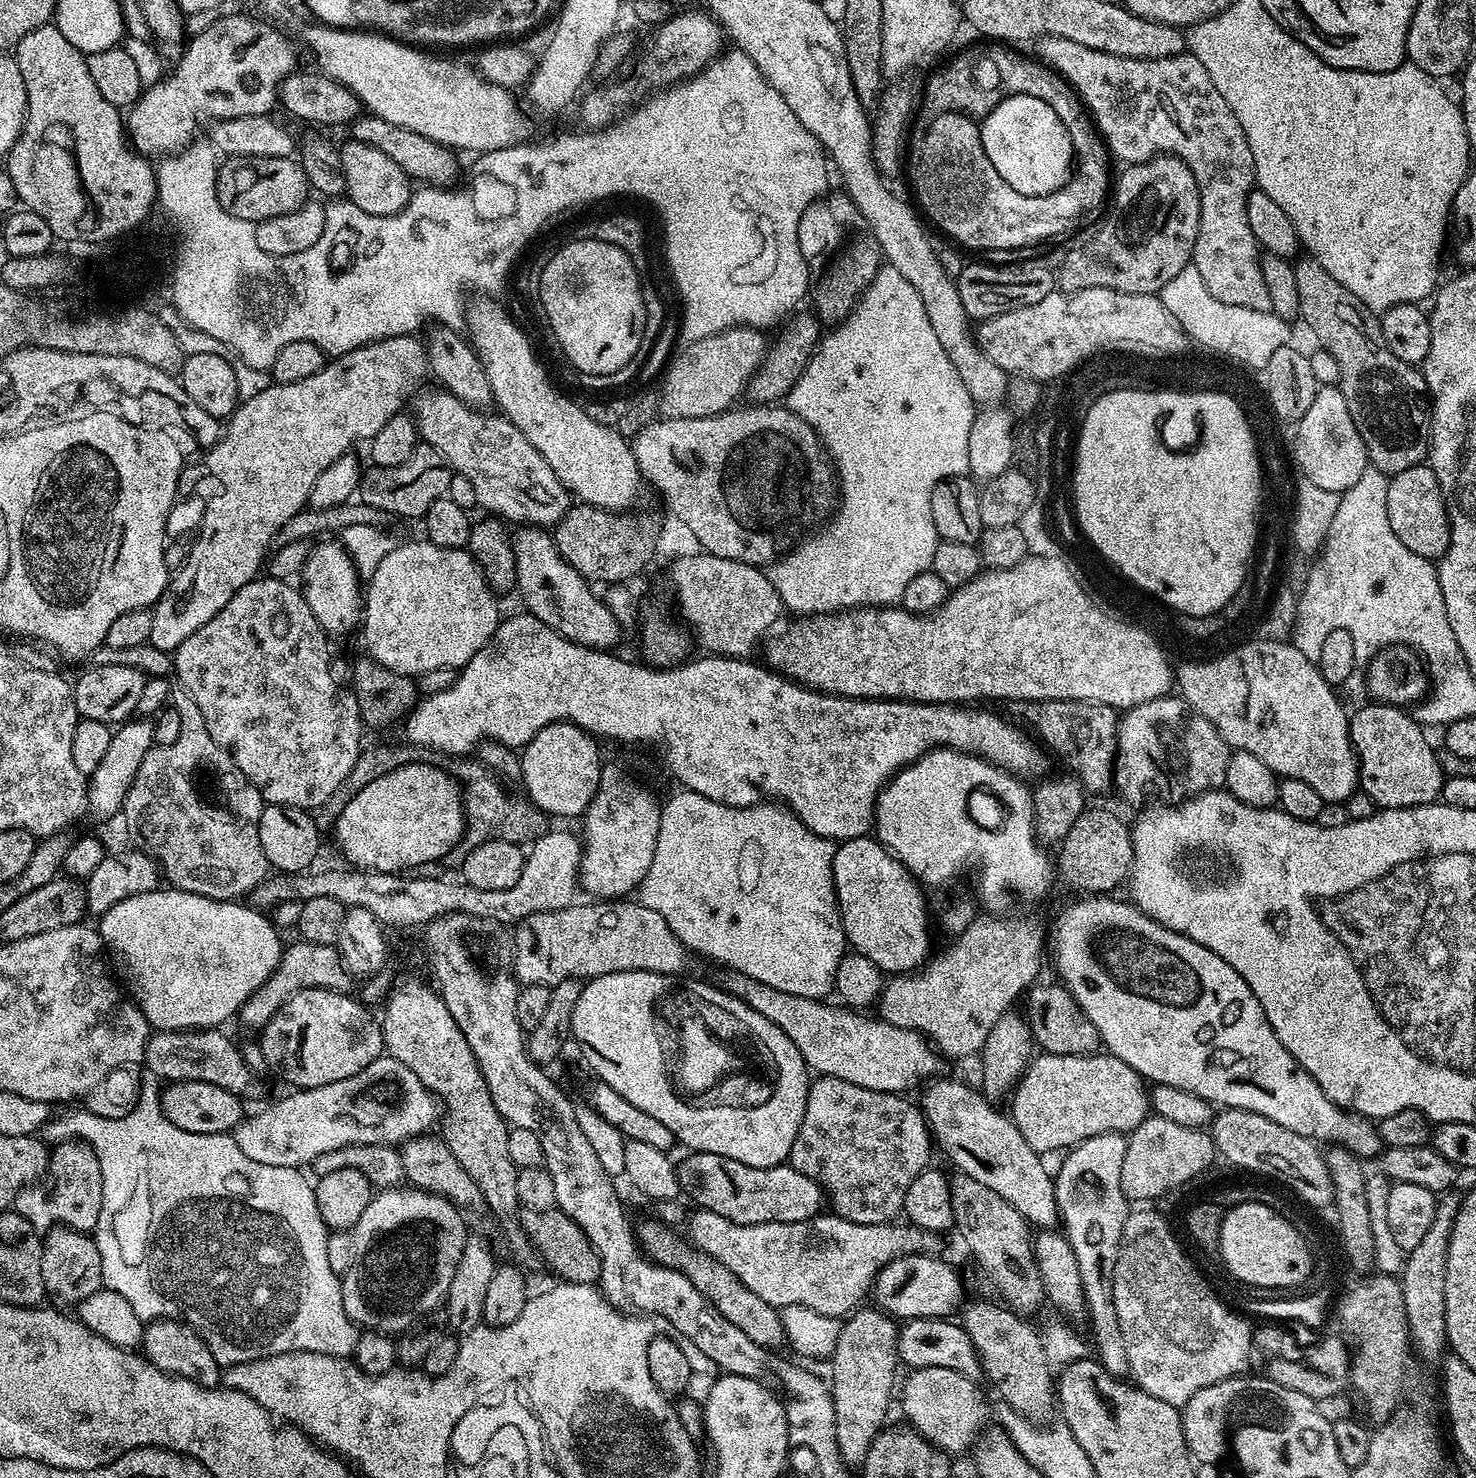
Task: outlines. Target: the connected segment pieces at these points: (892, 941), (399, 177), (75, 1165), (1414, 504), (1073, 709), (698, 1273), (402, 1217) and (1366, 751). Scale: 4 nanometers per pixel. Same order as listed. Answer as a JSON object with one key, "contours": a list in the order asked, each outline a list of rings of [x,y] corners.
{"contours":[[[[867,835],[843,841],[832,859],[832,878],[836,887],[836,904],[840,907],[840,921],[844,927],[844,939],[851,951],[870,958],[870,962],[874,962],[874,966],[878,966],[885,974],[917,971],[929,959],[930,908],[928,912],[928,904],[920,893],[921,885],[879,840]]],[[[348,138],[343,145],[339,145],[340,157],[342,158],[342,174],[346,174],[346,196],[365,217],[393,216],[404,211],[408,200],[414,191],[413,181],[382,150],[378,150],[372,144],[363,144],[357,140]]],[[[76,1138],[57,1143],[51,1149],[48,1157],[48,1171],[42,1177],[43,1184],[44,1188],[25,1186],[16,1191],[14,1211],[22,1218],[26,1218],[26,1222],[30,1222],[30,1226],[34,1226],[41,1234],[47,1233],[57,1226],[72,1228],[75,1232],[85,1234],[91,1233],[95,1229],[98,1214],[102,1214],[102,1166],[92,1147]]],[[[1427,463],[1410,466],[1410,470],[1402,470],[1389,479],[1386,514],[1390,514],[1390,526],[1406,550],[1431,560],[1438,560],[1446,554],[1450,546],[1448,507],[1444,504],[1438,478]]],[[[1018,700],[1011,708],[1011,719],[1023,725],[1045,749],[1051,752],[1052,748],[1054,755],[1061,756],[1089,793],[1113,787],[1117,709],[1093,700]]],[[[655,1218],[644,1220],[640,1225],[637,1223],[634,1229],[640,1251],[656,1265],[680,1271],[686,1278],[690,1278],[690,1282],[694,1282],[694,1286],[713,1304],[718,1314],[726,1318],[726,1322],[734,1322],[734,1326],[738,1326],[738,1330],[742,1330],[742,1334],[747,1334],[753,1342],[758,1342],[758,1346],[769,1350],[780,1350],[780,1347],[785,1347],[780,1312],[762,1302],[758,1294],[746,1290],[746,1286],[742,1286],[732,1272],[726,1270],[716,1260],[711,1260],[705,1252],[697,1251],[687,1239],[679,1240],[669,1225],[661,1224]]],[[[388,1186],[377,1191],[362,1210],[354,1229],[354,1241],[358,1246],[356,1268],[360,1272],[360,1285],[356,1297],[345,1299],[344,1309],[348,1317],[361,1329],[379,1334],[404,1334],[415,1329],[423,1316],[428,1316],[448,1298],[450,1282],[458,1262],[462,1262],[462,1250],[470,1238],[464,1225],[465,1213],[451,1204],[445,1196],[436,1196],[411,1186]]],[[[1383,702],[1367,703],[1356,713],[1353,711],[1348,722],[1352,749],[1356,751],[1356,763],[1360,765],[1359,791],[1370,794],[1370,798],[1381,809],[1417,808],[1423,804],[1437,803],[1446,777],[1440,768],[1437,749],[1432,749],[1431,742],[1424,737],[1425,729],[1409,713],[1407,716],[1403,707]]]]}

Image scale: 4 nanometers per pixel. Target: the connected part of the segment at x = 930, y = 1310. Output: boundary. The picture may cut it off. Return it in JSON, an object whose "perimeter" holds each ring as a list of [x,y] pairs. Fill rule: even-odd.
{"perimeter":[[[917,1254],[915,1256],[900,1256],[894,1262],[882,1266],[870,1287],[870,1296],[875,1307],[881,1312],[887,1312],[889,1316],[900,1322],[907,1322],[913,1318],[948,1318],[952,1311],[961,1307],[960,1299],[964,1296],[964,1284],[960,1276],[944,1260],[935,1260],[932,1254]]]}

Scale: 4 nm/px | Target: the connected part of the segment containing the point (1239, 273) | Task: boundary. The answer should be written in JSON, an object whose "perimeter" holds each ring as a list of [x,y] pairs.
{"perimeter":[[[1057,36],[1043,37],[1038,47],[1039,59],[1053,73],[1063,77],[1086,105],[1099,135],[1113,157],[1124,160],[1125,165],[1140,164],[1143,160],[1151,160],[1153,156],[1161,154],[1176,156],[1186,162],[1200,191],[1200,225],[1192,251],[1191,267],[1202,274],[1206,290],[1210,290],[1210,294],[1214,294],[1218,302],[1270,312],[1270,293],[1266,291],[1266,282],[1260,269],[1262,252],[1254,238],[1254,230],[1250,230],[1250,218],[1246,218],[1246,198],[1254,191],[1256,183],[1254,154],[1250,154],[1246,134],[1242,126],[1238,126],[1234,110],[1230,110],[1226,98],[1218,94],[1218,86],[1210,82],[1206,66],[1202,66],[1202,62],[1198,62],[1198,58],[1191,54],[1153,60],[1111,56],[1109,52],[1090,50],[1086,46],[1078,46],[1078,42]]]}

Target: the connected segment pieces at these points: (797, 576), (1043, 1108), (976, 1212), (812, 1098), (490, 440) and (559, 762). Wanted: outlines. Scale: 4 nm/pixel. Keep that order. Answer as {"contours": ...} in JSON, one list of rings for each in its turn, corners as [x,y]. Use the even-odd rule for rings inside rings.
{"contours":[[[[882,266],[874,278],[874,282],[861,296],[860,301],[847,316],[844,323],[837,324],[832,332],[823,337],[816,345],[815,352],[808,359],[808,365],[796,379],[796,384],[788,391],[786,406],[794,414],[798,414],[820,436],[825,450],[832,458],[838,473],[838,511],[827,521],[828,528],[821,527],[817,536],[809,535],[795,545],[793,551],[781,555],[767,569],[768,581],[780,595],[785,609],[792,614],[815,614],[817,612],[843,612],[849,608],[878,608],[892,606],[900,601],[906,586],[918,574],[929,571],[934,558],[934,550],[938,543],[934,518],[930,510],[930,498],[934,494],[934,486],[938,482],[948,480],[952,476],[962,476],[968,472],[968,447],[970,446],[970,430],[978,408],[970,398],[970,390],[966,390],[958,370],[954,370],[954,362],[942,350],[942,342],[934,335],[934,326],[930,326],[930,318],[926,316],[926,306],[918,296],[918,290],[898,274],[891,266]]],[[[1040,1054],[1029,1063],[1011,1093],[1010,1118],[1035,1152],[1071,1149],[1086,1138],[1136,1129],[1150,1114],[1150,1088],[1122,1058],[1111,1054],[1050,1056]]],[[[956,1172],[951,1177],[950,1202],[954,1206],[952,1222],[955,1231],[960,1231],[973,1258],[988,1271],[993,1286],[1004,1295],[1003,1303],[1019,1314],[1028,1314],[1026,1312],[1034,1311],[1040,1303],[1043,1305],[1046,1300],[1044,1287],[1032,1253],[1034,1236],[1024,1216],[1018,1214],[1006,1198],[994,1194],[990,1186],[977,1182],[965,1172]]],[[[817,1075],[809,1083],[802,1126],[798,1126],[787,1163],[798,1174],[806,1174],[806,1178],[820,1184],[835,1215],[859,1224],[887,1224],[901,1215],[910,1182],[929,1167],[932,1148],[934,1152],[934,1137],[923,1111],[913,1101],[912,1105],[904,1099],[908,1098],[895,1092],[870,1090],[833,1076]]],[[[439,386],[426,388],[417,391],[414,396],[414,416],[419,439],[427,447],[436,449],[453,473],[471,479],[477,505],[488,511],[485,513],[499,514],[505,521],[513,520],[516,526],[555,526],[563,520],[570,507],[570,493],[554,474],[554,470],[550,470],[546,458],[542,458],[542,454],[538,454],[538,450],[530,446],[530,438],[526,438],[526,434],[522,434],[518,426],[511,424],[503,414],[488,416],[492,414],[485,414],[479,408],[470,407]]],[[[560,720],[556,724],[547,724],[534,734],[529,744],[525,744],[519,753],[522,774],[520,780],[528,791],[527,799],[549,817],[583,817],[591,800],[599,790],[600,748],[592,733],[585,732],[576,724]]]]}

